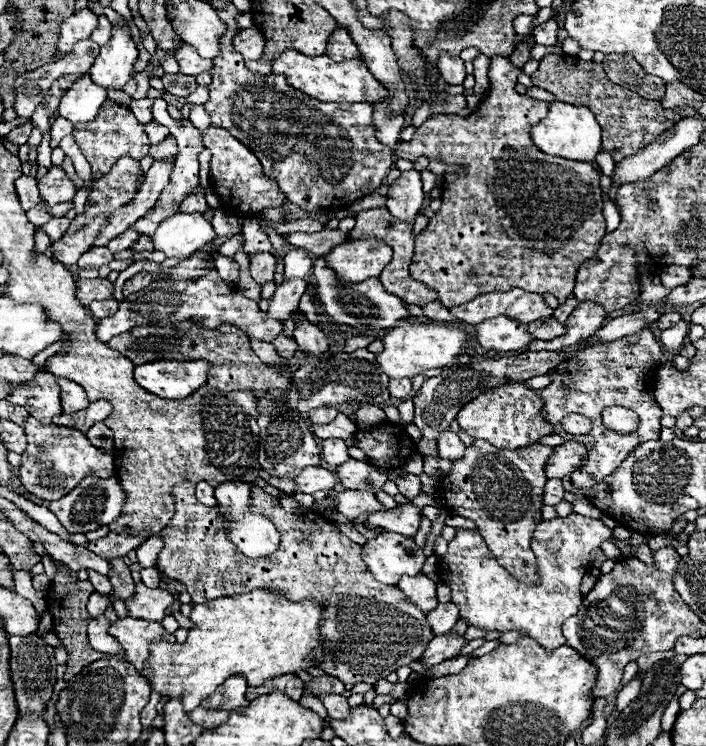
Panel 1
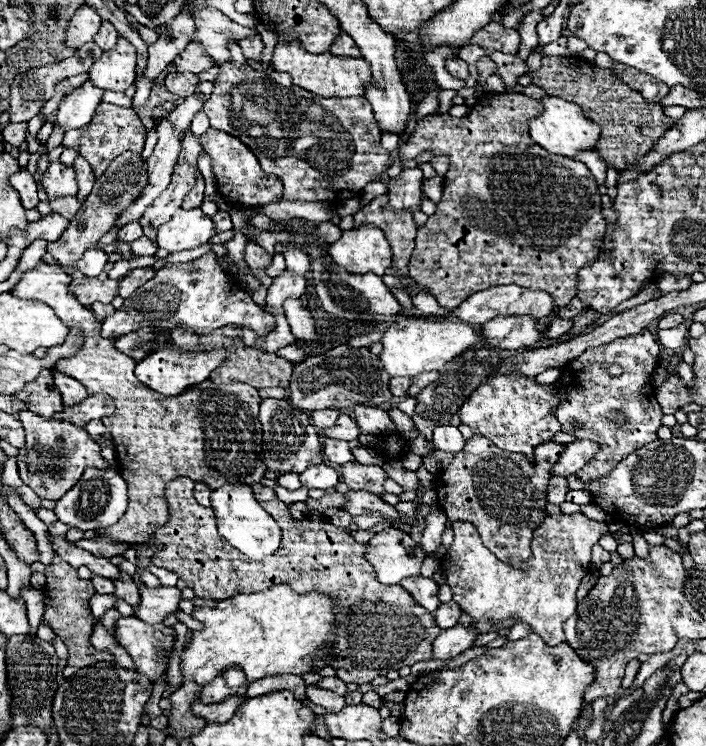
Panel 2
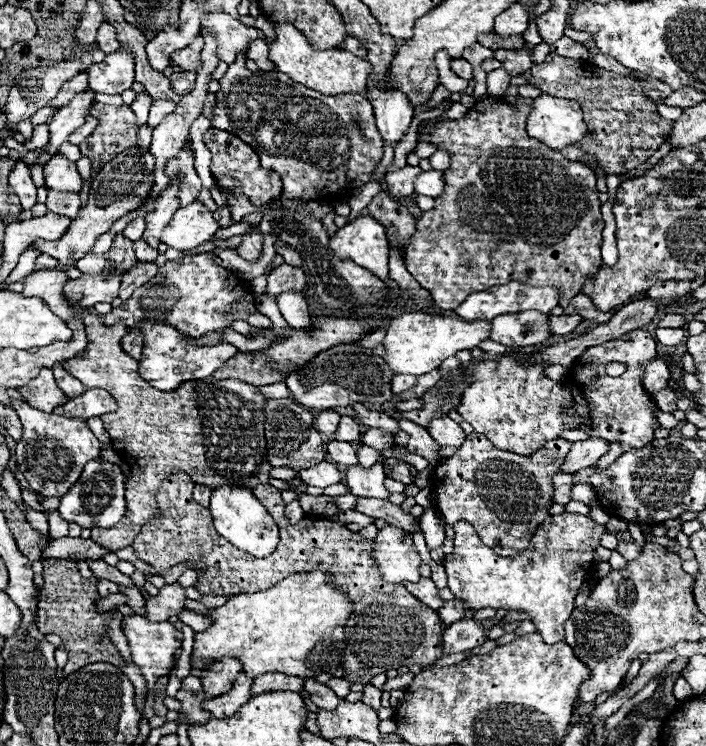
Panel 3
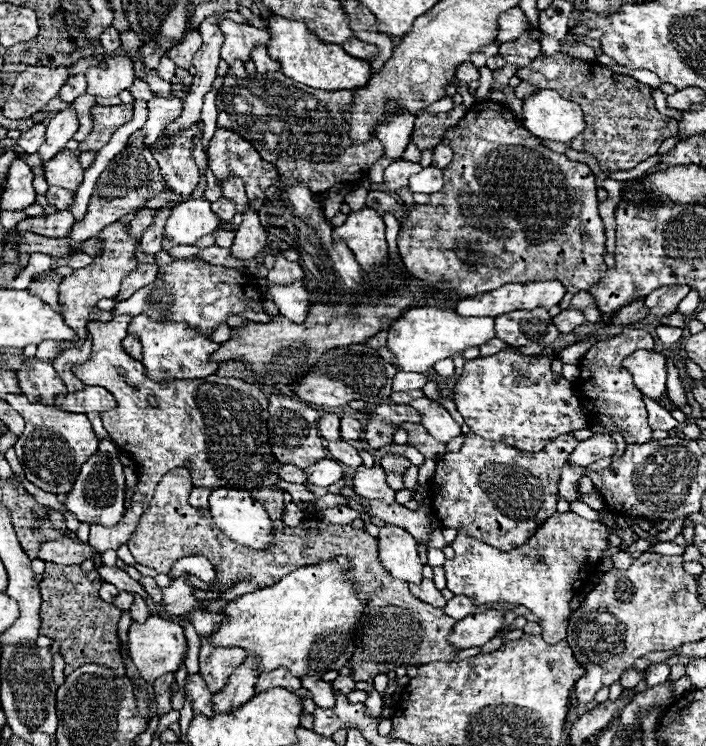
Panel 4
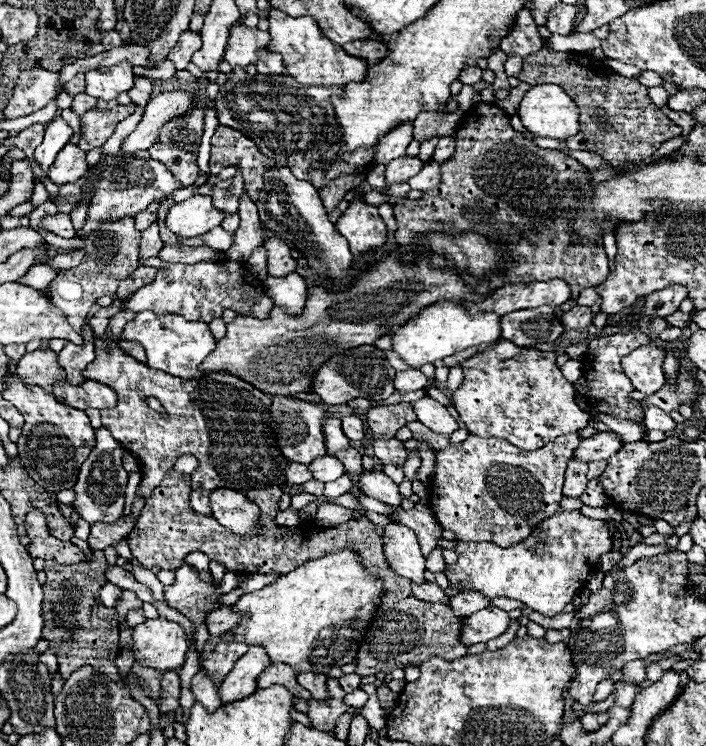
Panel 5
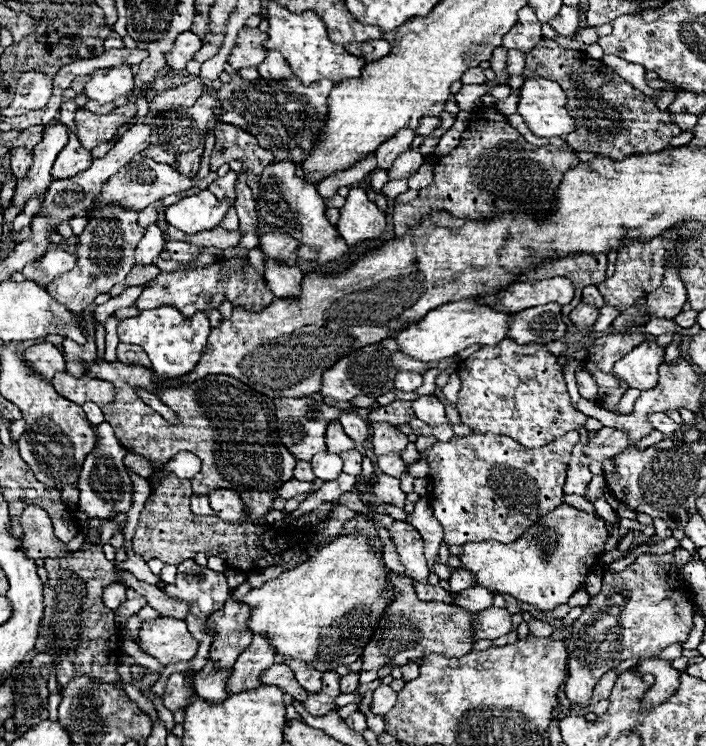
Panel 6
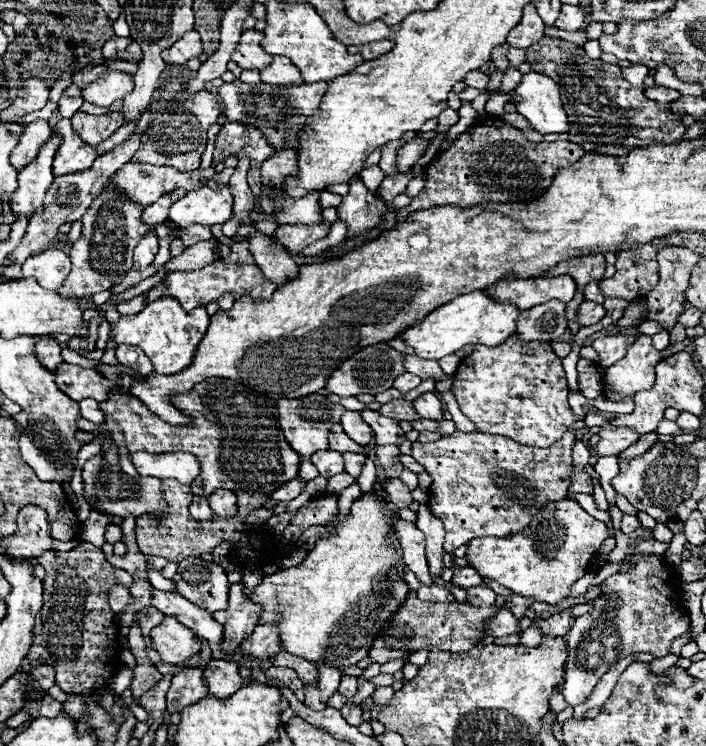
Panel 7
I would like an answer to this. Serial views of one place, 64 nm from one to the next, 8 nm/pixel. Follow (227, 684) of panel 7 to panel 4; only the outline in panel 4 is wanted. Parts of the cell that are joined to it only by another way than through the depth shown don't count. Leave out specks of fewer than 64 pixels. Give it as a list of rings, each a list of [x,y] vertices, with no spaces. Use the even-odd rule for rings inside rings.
[[[190,674],[184,682],[184,696],[186,700],[192,702],[192,710],[194,714],[202,714],[206,718],[212,718],[214,712],[212,712],[212,706],[210,706],[210,692],[202,680],[200,674]]]

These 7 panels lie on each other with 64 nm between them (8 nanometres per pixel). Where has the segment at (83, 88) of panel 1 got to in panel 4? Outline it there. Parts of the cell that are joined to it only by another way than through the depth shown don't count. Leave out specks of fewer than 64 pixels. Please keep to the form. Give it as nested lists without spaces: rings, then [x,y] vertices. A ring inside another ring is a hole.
[[[74,108],[60,110],[54,114],[54,118],[50,118],[46,128],[46,142],[38,148],[38,154],[42,156],[44,164],[64,148],[64,144],[78,132],[78,128],[80,128],[80,122],[76,118]]]

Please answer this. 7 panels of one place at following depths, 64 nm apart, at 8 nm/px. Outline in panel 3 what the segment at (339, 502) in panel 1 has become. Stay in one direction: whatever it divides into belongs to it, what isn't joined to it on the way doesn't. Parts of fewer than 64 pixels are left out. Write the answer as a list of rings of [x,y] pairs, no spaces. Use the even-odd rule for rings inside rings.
[[[358,496],[356,498],[356,508],[352,508],[356,512],[362,512],[366,516],[372,516],[372,518],[382,518],[386,520],[390,526],[398,526],[406,532],[412,532],[412,516],[406,516],[400,506],[388,502],[388,500],[374,500],[374,498],[362,498]]]

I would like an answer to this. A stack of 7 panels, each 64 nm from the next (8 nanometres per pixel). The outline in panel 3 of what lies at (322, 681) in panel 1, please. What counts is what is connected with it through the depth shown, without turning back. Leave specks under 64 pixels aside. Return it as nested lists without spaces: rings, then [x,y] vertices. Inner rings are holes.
[[[330,678],[330,680],[326,682],[326,686],[332,688],[340,698],[344,698],[344,696],[350,692],[350,682],[344,680],[344,678]]]

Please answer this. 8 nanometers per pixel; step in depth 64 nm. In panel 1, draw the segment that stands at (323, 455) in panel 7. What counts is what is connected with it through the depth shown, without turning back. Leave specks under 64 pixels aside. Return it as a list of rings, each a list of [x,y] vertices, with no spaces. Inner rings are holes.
[[[314,466],[314,468],[304,468],[298,476],[296,476],[296,492],[302,494],[314,494],[320,490],[330,490],[334,488],[338,480],[334,480],[334,474],[326,468]]]

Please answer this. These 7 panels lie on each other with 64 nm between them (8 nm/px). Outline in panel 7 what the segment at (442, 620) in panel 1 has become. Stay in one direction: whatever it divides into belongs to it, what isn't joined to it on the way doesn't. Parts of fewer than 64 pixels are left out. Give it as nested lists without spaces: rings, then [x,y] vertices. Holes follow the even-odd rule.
[[[474,586],[474,588],[468,588],[466,592],[468,592],[466,594],[466,604],[476,606],[476,608],[492,606],[494,600],[496,600],[496,592],[490,590],[488,586]]]

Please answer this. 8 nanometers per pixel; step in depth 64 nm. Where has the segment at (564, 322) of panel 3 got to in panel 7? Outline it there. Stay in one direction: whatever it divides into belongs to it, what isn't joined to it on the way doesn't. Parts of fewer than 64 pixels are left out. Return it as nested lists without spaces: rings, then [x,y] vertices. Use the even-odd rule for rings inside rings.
[[[582,302],[576,312],[578,312],[578,324],[582,324],[582,326],[592,326],[606,314],[604,306],[594,304],[594,302]]]

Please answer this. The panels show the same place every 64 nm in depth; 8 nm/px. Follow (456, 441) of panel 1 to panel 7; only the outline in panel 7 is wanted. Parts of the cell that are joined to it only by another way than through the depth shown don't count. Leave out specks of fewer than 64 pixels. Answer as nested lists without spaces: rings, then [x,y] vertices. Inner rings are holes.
[[[432,392],[422,394],[420,398],[416,398],[414,400],[414,408],[420,414],[420,418],[426,418],[426,420],[444,420],[444,416],[442,416],[442,402]]]

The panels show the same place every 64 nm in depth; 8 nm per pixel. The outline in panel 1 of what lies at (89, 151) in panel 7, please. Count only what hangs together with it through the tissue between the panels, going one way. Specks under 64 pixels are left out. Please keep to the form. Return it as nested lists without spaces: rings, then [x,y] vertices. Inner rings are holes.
[[[52,166],[44,178],[38,180],[40,196],[48,206],[56,206],[62,202],[72,202],[76,188],[66,176],[66,172],[58,166]]]

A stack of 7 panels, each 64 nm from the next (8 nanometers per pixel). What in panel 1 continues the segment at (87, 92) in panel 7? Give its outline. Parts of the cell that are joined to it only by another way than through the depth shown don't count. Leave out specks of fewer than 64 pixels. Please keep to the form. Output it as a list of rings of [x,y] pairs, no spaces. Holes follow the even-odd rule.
[[[112,24],[110,42],[100,48],[98,60],[94,60],[88,74],[98,86],[108,90],[122,90],[122,86],[132,80],[132,66],[138,58],[138,48],[130,36],[130,26]]]

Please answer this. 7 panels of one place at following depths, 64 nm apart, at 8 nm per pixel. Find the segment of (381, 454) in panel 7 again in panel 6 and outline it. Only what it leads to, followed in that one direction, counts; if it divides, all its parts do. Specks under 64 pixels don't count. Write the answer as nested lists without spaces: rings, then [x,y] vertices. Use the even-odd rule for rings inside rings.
[[[382,456],[382,458],[378,458],[378,466],[384,474],[388,474],[392,478],[400,478],[406,470],[400,456]]]

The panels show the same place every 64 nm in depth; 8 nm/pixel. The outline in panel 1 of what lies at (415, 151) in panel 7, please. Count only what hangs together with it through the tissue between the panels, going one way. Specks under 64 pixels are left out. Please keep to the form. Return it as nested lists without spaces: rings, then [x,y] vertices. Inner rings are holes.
[[[408,170],[402,172],[402,176],[390,186],[388,190],[388,210],[392,216],[396,216],[402,222],[416,222],[416,216],[420,214],[424,202],[420,172]]]

